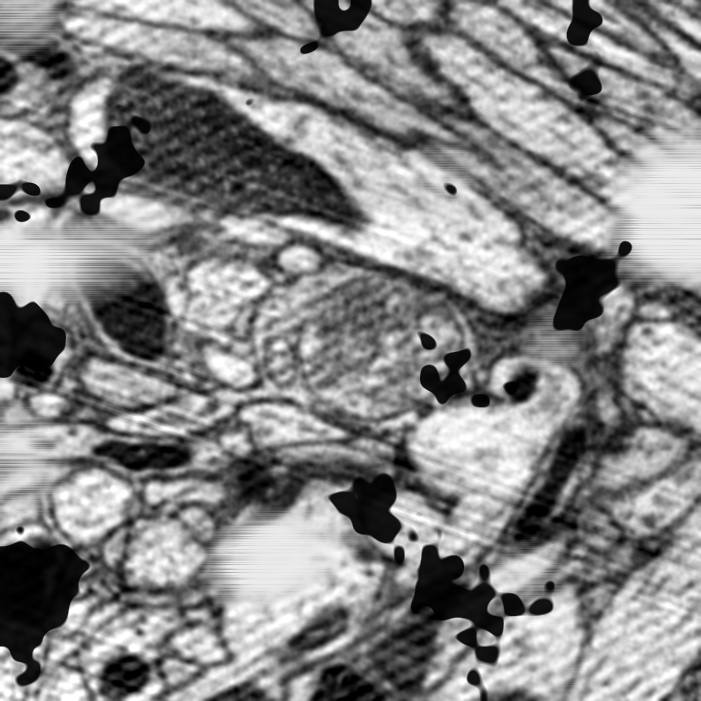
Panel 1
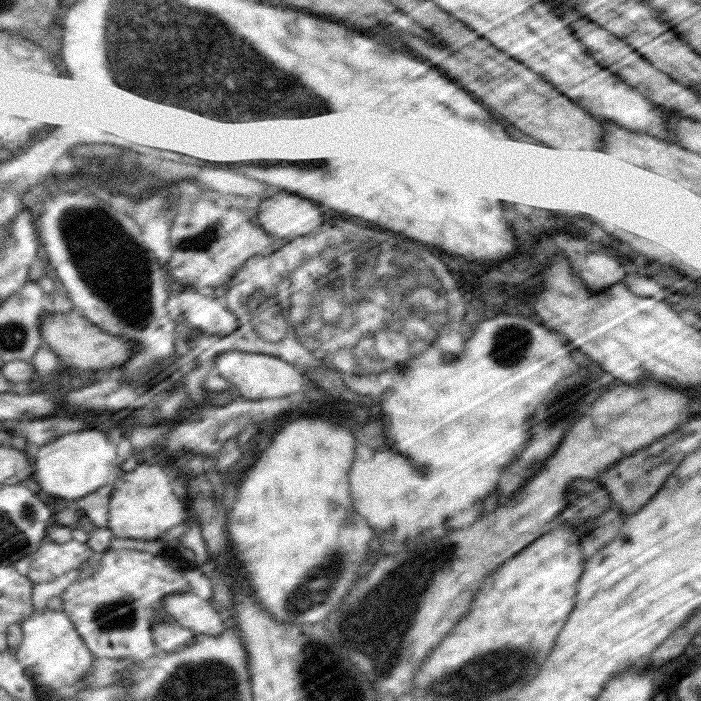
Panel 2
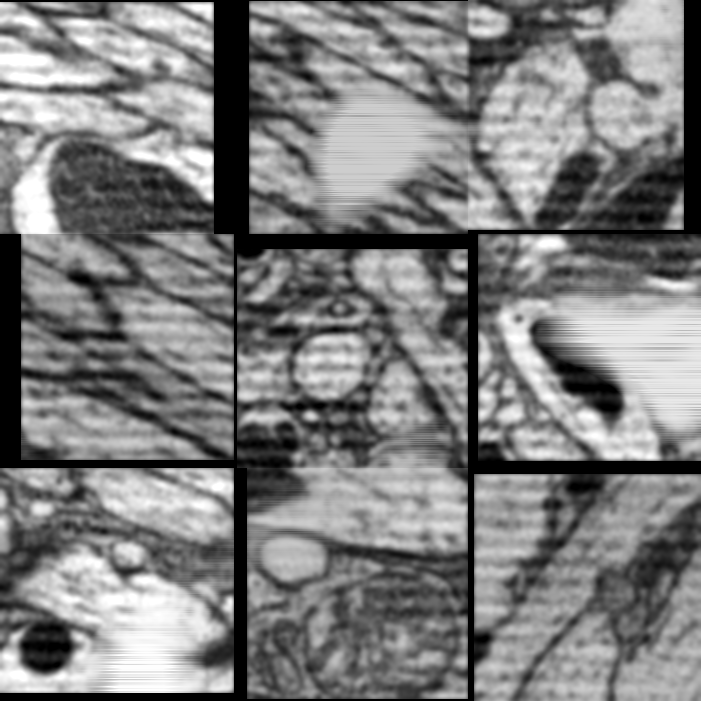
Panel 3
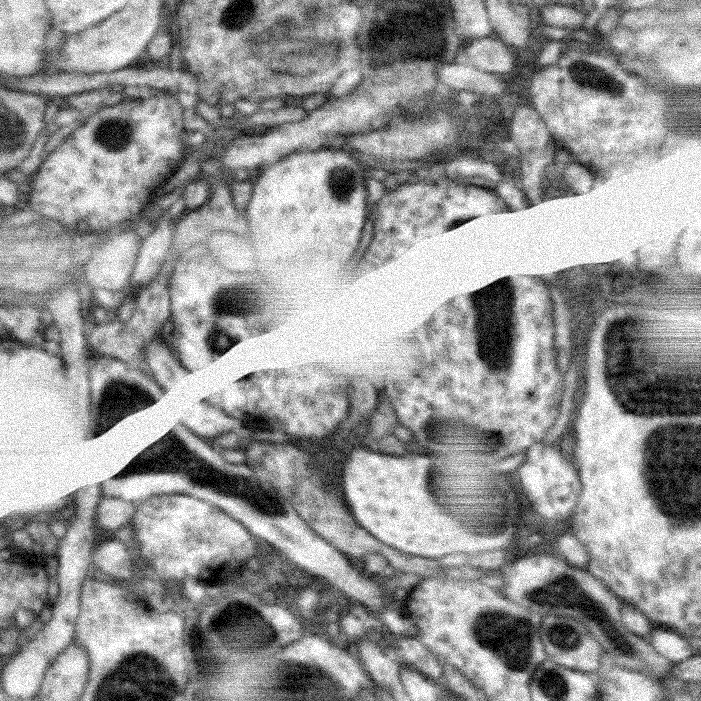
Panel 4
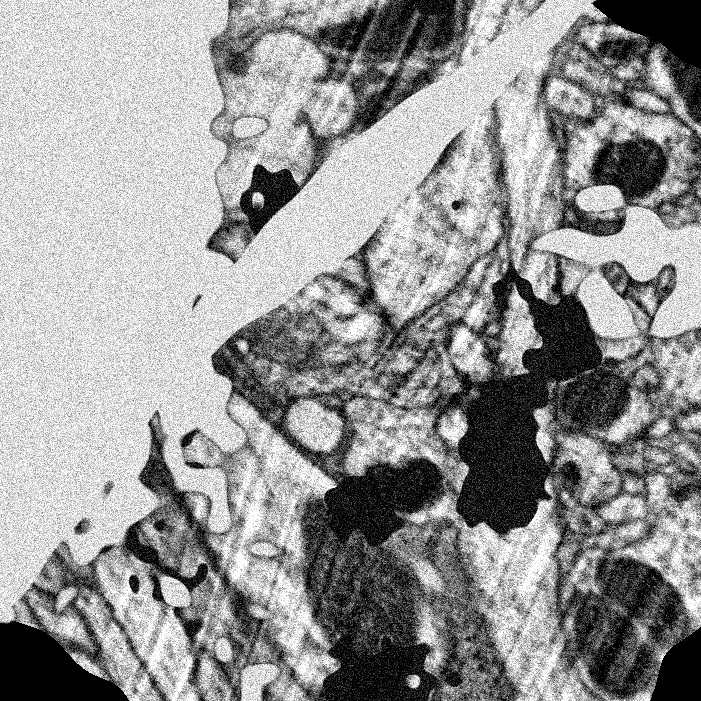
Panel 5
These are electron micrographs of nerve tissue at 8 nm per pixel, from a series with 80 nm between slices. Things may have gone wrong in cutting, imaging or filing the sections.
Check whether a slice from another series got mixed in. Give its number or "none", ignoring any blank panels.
4

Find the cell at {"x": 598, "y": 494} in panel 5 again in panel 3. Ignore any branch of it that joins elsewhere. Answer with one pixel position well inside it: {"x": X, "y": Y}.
{"x": 544, "y": 446}

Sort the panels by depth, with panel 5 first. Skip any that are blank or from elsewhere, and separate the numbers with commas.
5, 3, 2, 1

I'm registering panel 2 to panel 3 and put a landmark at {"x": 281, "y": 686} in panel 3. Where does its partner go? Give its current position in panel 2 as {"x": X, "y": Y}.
{"x": 267, "y": 338}

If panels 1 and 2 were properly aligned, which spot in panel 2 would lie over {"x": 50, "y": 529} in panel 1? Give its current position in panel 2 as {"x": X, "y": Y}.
{"x": 31, "y": 488}

